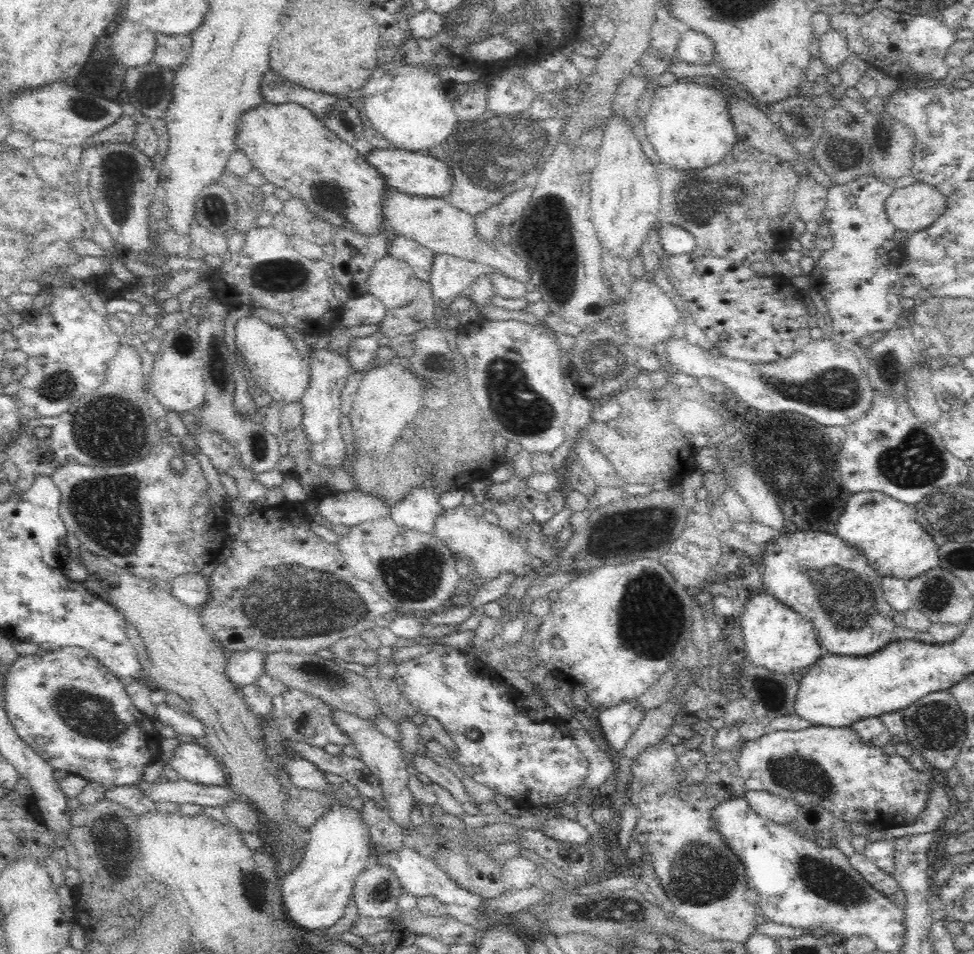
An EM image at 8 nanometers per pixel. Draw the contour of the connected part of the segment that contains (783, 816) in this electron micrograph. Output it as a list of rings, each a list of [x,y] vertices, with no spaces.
[[[747,791],[744,797],[756,814],[776,824],[787,826],[789,822],[794,822],[798,818],[799,806],[789,798],[764,791]]]

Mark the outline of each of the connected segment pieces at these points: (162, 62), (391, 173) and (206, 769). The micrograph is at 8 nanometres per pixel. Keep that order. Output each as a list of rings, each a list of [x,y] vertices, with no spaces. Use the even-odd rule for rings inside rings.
[[[156,33],[156,48],[151,62],[156,66],[176,71],[181,64],[186,62],[192,41],[191,34],[166,36]]]
[[[396,148],[372,150],[365,160],[382,174],[389,188],[410,196],[444,199],[453,188],[453,175],[449,165],[438,158],[422,153],[406,152]]]
[[[185,739],[167,757],[179,779],[204,786],[227,786],[224,767],[196,740]]]

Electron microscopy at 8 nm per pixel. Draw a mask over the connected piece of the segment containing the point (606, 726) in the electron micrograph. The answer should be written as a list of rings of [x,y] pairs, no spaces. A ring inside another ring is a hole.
[[[636,700],[627,701],[612,708],[601,708],[595,719],[599,741],[606,750],[623,752],[626,744],[640,721],[644,718],[643,708],[637,706]]]

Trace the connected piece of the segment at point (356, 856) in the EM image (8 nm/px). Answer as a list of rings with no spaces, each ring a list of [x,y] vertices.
[[[332,805],[328,812],[309,828],[309,842],[302,859],[290,872],[281,876],[280,891],[284,910],[288,918],[292,918],[298,926],[304,926],[306,930],[328,928],[345,916],[344,910],[350,902],[354,880],[371,863],[370,833],[368,825],[361,818],[362,813],[362,810],[357,811],[349,805]]]

